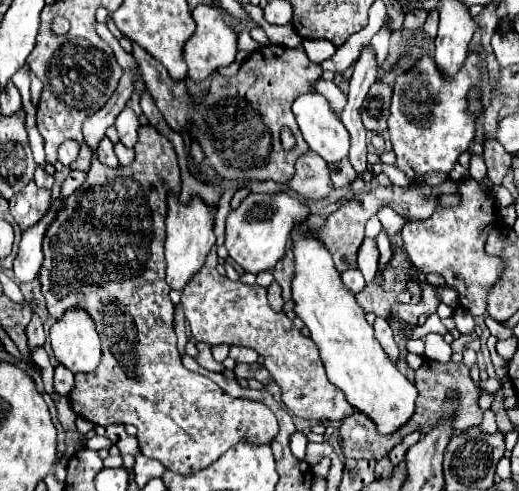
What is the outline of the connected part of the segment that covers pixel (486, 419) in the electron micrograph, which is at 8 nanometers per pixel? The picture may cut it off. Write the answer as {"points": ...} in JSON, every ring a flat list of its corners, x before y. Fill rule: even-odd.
{"points":[[487,410,485,414,483,414,483,422,477,426,481,432,485,432,485,434,495,434,497,432,497,424,495,424,495,414,491,412,491,410]]}

